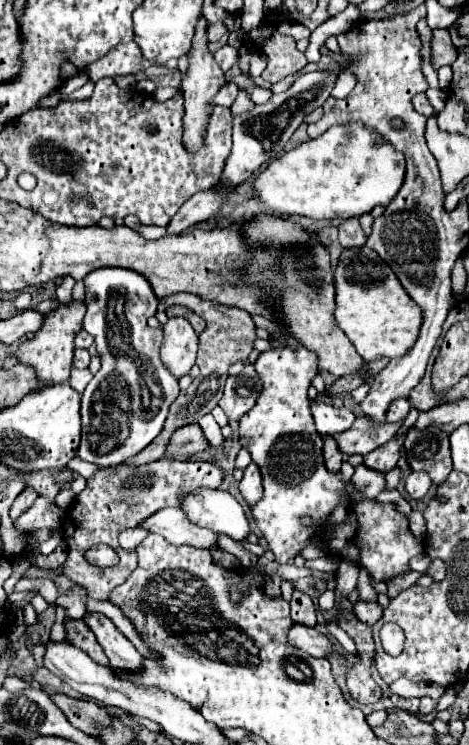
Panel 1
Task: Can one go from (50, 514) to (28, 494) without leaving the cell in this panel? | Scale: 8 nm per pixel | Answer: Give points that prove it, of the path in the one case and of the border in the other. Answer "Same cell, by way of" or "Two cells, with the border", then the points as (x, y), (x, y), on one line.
Two cells, with the border (14, 520), (28, 511), (39, 496)

